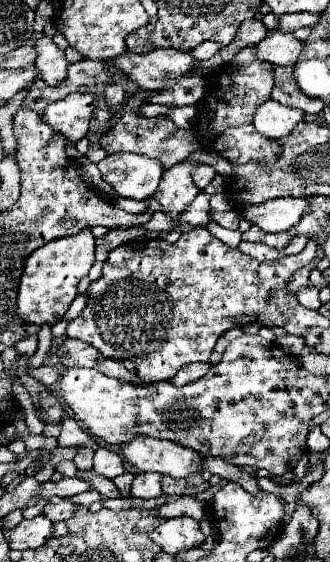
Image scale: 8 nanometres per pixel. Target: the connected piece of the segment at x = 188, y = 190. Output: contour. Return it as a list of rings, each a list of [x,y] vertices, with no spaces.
[[[196,150],[194,156],[190,156],[188,160],[168,168],[154,198],[172,220],[194,200],[196,184],[192,180],[192,172],[202,164],[216,168],[216,172],[222,176],[230,176],[230,162],[218,154],[210,154],[208,150]]]

